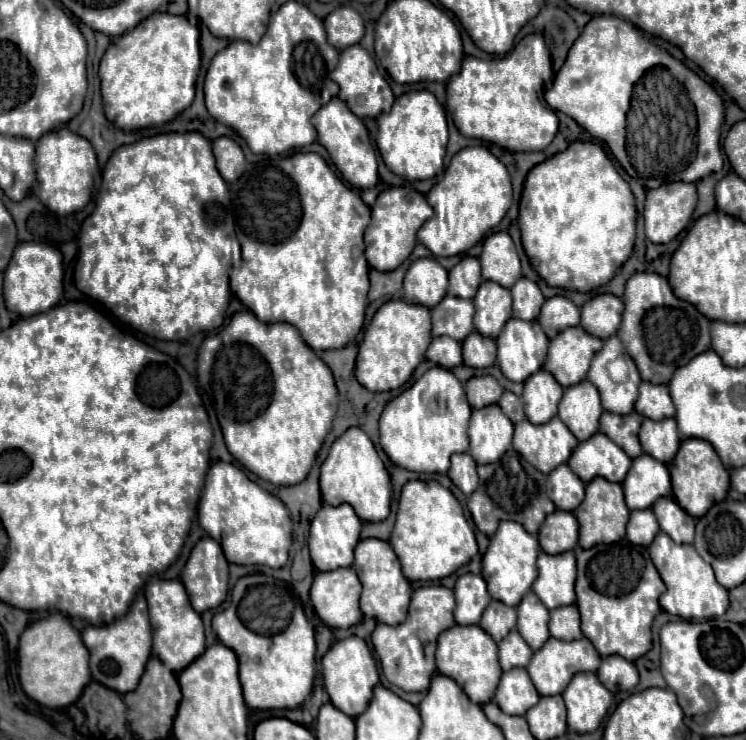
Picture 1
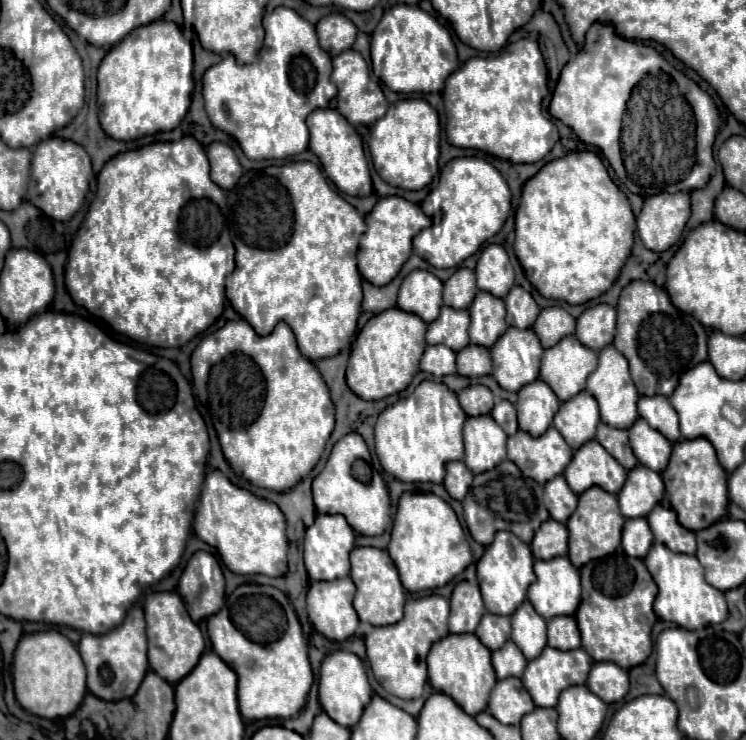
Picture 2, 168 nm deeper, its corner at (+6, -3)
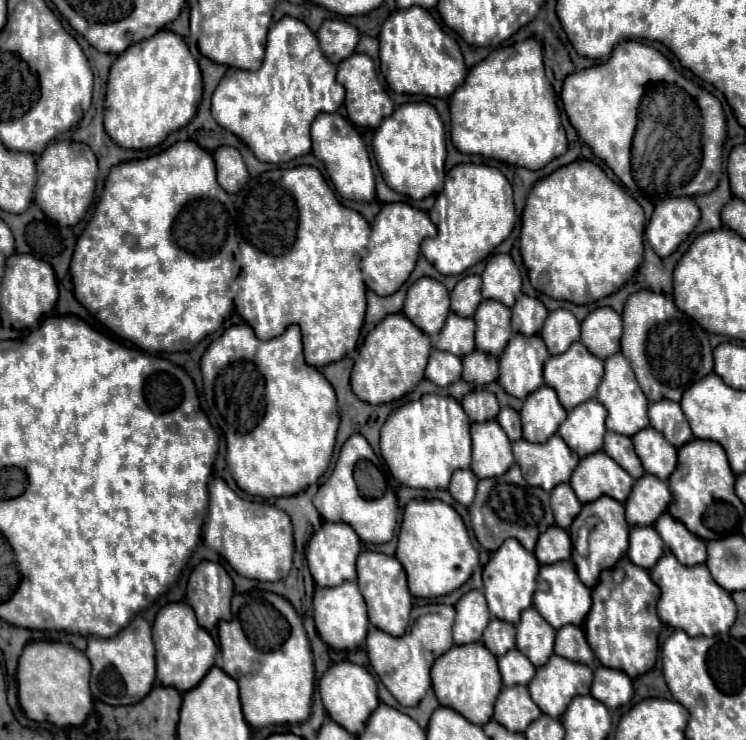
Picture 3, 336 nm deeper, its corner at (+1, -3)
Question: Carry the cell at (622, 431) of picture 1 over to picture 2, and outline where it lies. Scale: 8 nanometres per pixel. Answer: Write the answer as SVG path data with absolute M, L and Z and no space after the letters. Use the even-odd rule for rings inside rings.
M600 422L596 438L598 438L598 442L602 442L602 446L606 446L606 450L610 450L610 454L614 454L614 458L618 458L618 462L622 462L622 466L626 466L626 470L630 470L638 464L638 460L634 458L634 452L630 450L630 444L628 444L628 430L614 428L614 426Z

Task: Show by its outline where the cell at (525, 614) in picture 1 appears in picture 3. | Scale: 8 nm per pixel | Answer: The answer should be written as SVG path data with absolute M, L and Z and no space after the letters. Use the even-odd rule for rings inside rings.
M527 608L517 624L517 650L527 654L531 664L539 668L547 664L547 658L553 654L553 646L555 630L535 608Z

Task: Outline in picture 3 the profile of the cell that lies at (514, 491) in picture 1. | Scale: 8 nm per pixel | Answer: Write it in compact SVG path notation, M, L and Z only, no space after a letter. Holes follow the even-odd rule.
M513 464L503 478L479 480L475 502L469 506L469 516L471 528L487 552L495 552L507 538L519 540L527 552L533 552L539 534L553 524L553 516L549 512L549 494L545 490L527 486L517 464Z

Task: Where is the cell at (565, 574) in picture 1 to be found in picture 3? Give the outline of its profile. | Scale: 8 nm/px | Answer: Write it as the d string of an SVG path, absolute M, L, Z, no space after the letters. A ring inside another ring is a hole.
M571 560L555 562L551 566L541 566L537 584L539 588L533 596L533 606L535 610L539 610L539 614L543 614L543 618L547 618L547 622L551 622L551 626L555 626L555 630L567 624L573 626L583 624L583 620L587 618L587 610L591 610L591 590L583 586L579 576L575 574L575 564Z

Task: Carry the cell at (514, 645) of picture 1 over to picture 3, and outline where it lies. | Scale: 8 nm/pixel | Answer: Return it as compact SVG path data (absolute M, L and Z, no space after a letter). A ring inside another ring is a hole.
M515 648L503 654L503 658L499 658L499 672L505 686L517 686L517 684L527 686L535 676L535 666Z

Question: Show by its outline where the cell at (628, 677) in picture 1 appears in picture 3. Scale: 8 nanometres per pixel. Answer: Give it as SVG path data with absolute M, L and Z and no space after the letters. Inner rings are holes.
M605 666L595 668L593 672L593 684L591 684L591 696L603 702L609 710L615 710L623 704L627 704L633 696L633 684L627 674L621 670L611 670Z

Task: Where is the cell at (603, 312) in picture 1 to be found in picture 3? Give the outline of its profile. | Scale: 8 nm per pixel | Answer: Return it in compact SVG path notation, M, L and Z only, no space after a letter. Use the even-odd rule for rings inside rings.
M597 308L581 322L581 342L597 358L609 358L619 352L621 316L613 308Z

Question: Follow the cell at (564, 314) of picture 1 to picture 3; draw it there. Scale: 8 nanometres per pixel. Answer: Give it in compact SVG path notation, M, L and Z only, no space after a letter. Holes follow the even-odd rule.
M555 310L549 314L541 330L541 338L551 354L563 354L579 340L579 322L569 310Z

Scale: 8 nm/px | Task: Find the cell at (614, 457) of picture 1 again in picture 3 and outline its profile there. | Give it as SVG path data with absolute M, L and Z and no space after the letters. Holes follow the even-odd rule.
M605 452L591 454L579 462L571 476L571 488L581 504L595 502L599 496L611 496L625 502L633 488L633 478Z

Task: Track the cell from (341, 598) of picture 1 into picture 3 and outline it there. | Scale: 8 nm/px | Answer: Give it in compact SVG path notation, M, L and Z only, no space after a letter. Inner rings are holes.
M343 582L335 588L317 588L313 596L313 618L321 640L333 650L355 650L365 642L369 620L357 582Z

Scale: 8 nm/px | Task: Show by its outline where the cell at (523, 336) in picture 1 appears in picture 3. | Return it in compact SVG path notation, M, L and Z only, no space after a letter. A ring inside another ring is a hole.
M515 334L499 358L497 382L507 394L525 400L527 394L543 386L543 364L547 358L549 350L539 336L523 338L523 334Z

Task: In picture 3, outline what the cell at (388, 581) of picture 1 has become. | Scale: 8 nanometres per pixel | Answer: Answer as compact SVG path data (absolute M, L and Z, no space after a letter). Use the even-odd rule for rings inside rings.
M363 552L363 554L359 554L357 572L359 572L357 584L359 584L359 590L365 598L365 602L367 602L369 622L375 628L379 628L391 636L403 636L407 626L409 626L409 614L411 614L413 598L409 594L405 570L399 564L399 560L393 556L379 554L379 552Z

